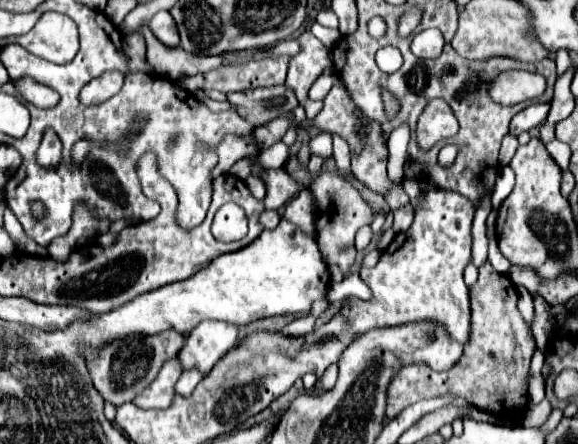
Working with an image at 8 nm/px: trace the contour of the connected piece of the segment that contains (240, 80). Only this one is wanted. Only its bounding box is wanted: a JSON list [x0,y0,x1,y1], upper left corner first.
[172,57,288,93]

